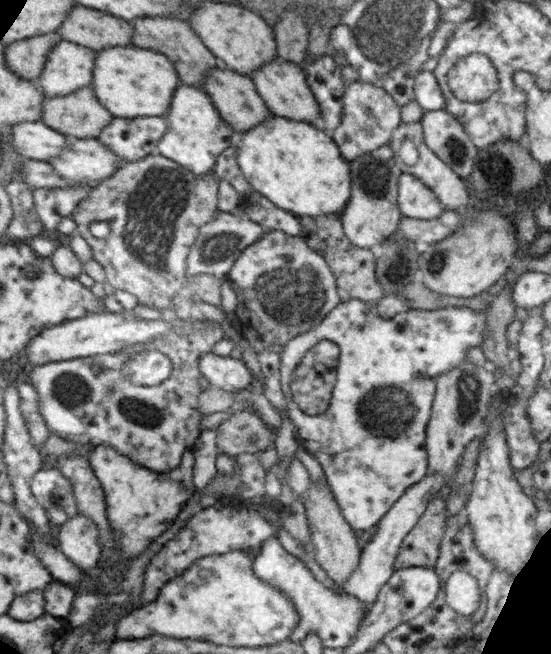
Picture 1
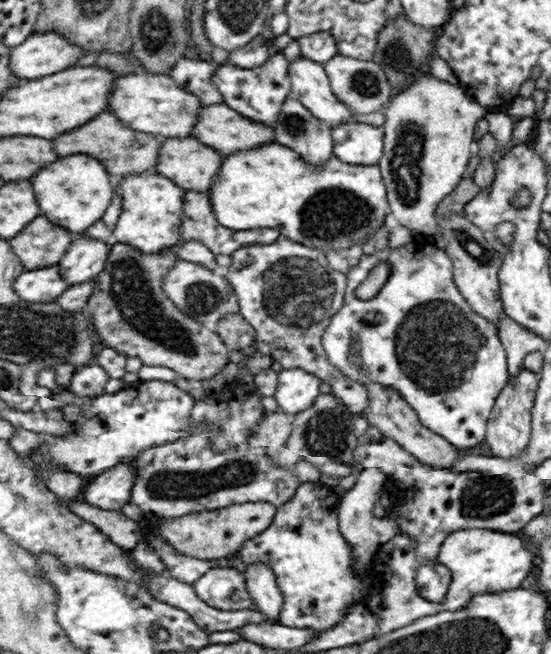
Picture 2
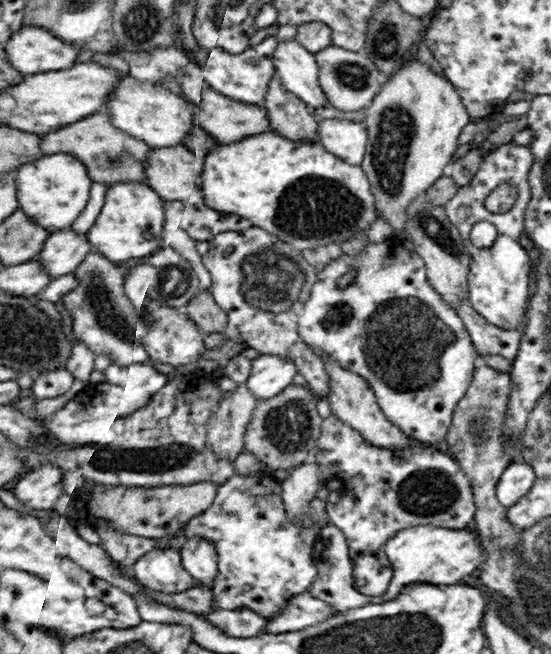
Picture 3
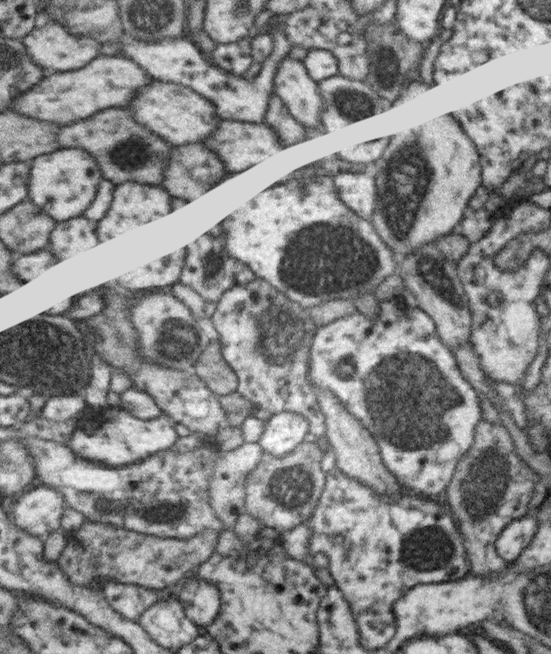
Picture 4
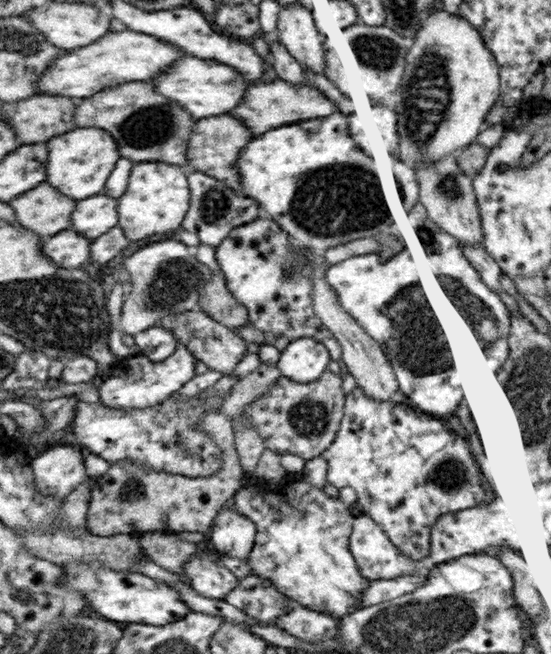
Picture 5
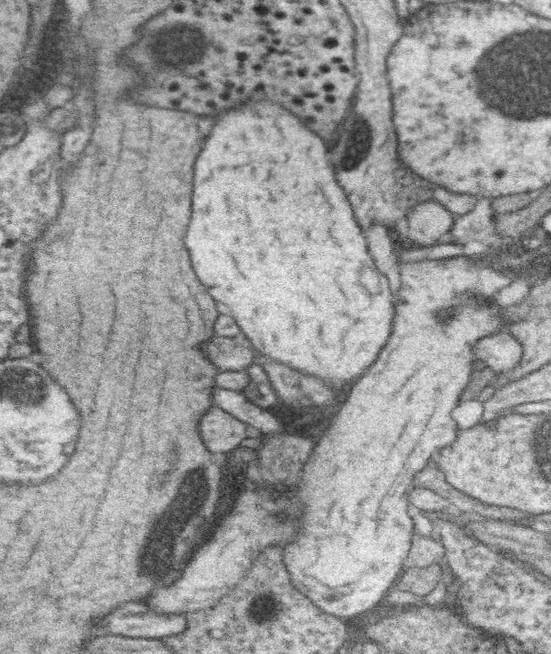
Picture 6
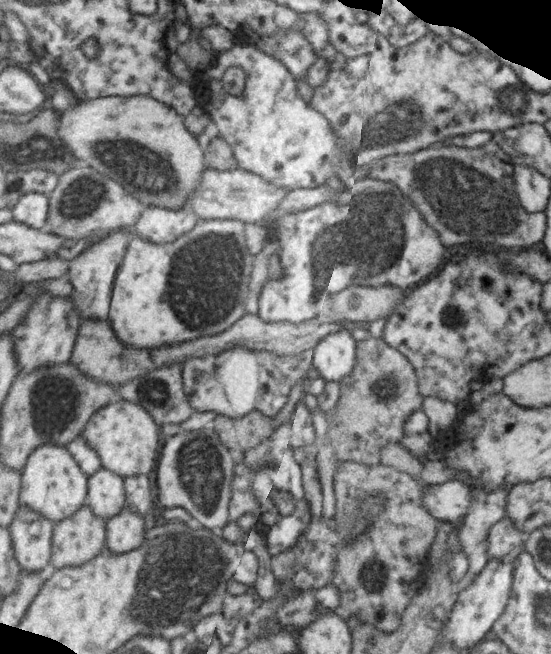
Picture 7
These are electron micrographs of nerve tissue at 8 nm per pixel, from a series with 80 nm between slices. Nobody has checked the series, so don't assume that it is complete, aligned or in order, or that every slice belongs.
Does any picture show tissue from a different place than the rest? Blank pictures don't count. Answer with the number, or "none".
6

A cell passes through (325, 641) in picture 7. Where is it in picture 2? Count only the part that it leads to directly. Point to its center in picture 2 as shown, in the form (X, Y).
(113, 490)

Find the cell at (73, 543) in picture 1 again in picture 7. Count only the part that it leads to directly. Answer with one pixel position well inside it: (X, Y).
(450, 500)

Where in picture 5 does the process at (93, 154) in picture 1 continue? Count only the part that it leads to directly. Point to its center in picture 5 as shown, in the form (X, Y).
(99, 214)

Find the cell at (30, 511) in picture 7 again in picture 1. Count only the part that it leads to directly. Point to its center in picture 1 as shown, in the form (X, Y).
(71, 69)

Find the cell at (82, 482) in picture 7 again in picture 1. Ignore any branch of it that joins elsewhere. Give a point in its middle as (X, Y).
(130, 83)

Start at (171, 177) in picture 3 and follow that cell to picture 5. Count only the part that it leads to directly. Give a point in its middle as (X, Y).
(215, 144)

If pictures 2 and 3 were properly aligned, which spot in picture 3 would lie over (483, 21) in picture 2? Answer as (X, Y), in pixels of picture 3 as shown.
(477, 22)

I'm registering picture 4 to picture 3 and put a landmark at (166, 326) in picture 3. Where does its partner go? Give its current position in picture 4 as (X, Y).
(179, 385)

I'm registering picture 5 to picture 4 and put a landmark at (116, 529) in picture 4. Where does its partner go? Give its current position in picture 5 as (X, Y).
(145, 474)

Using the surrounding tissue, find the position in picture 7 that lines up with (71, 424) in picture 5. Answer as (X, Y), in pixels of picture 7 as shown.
(287, 596)

